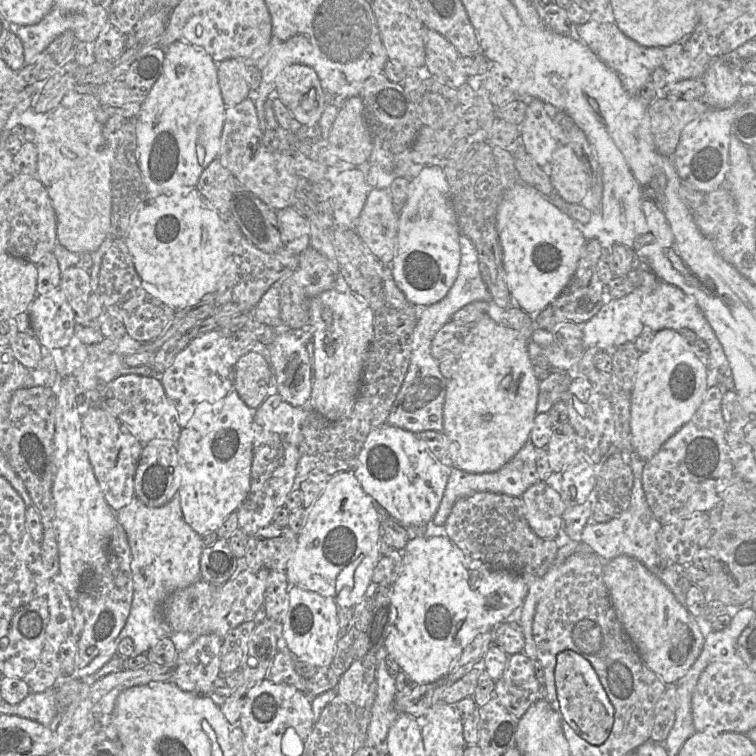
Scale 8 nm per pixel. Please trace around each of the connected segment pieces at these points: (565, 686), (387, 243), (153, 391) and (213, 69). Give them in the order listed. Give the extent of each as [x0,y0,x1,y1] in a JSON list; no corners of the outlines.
[[554,650,614,744],[356,188,398,265],[95,374,182,444],[137,41,226,193]]

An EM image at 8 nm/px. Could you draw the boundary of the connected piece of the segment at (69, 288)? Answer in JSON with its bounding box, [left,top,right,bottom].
[59,265,90,327]

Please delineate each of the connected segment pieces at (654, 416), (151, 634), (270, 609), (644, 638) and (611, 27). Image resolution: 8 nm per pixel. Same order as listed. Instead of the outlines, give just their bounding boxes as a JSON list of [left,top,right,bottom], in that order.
[[630,331,708,461],[69,496,203,678],[263,571,289,623],[603,555,705,685],[577,20,717,96]]

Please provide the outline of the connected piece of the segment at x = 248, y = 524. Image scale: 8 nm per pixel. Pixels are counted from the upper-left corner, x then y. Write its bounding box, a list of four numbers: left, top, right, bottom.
[236,394,307,536]

